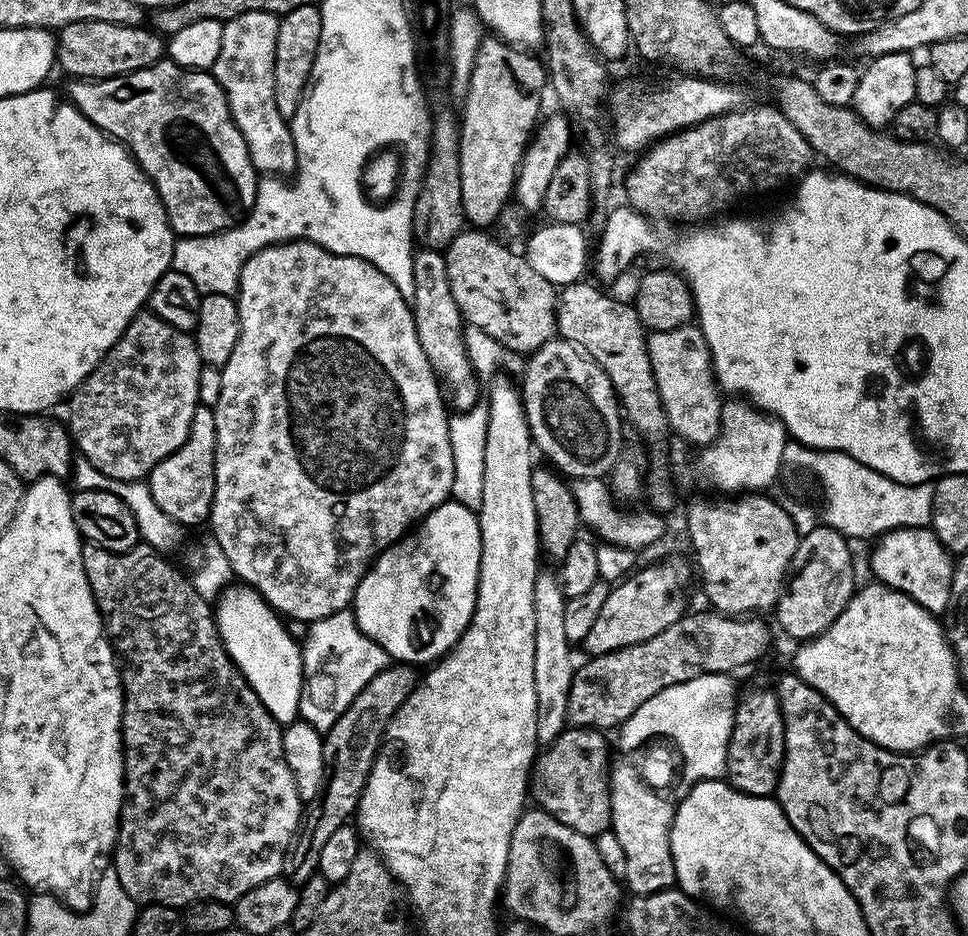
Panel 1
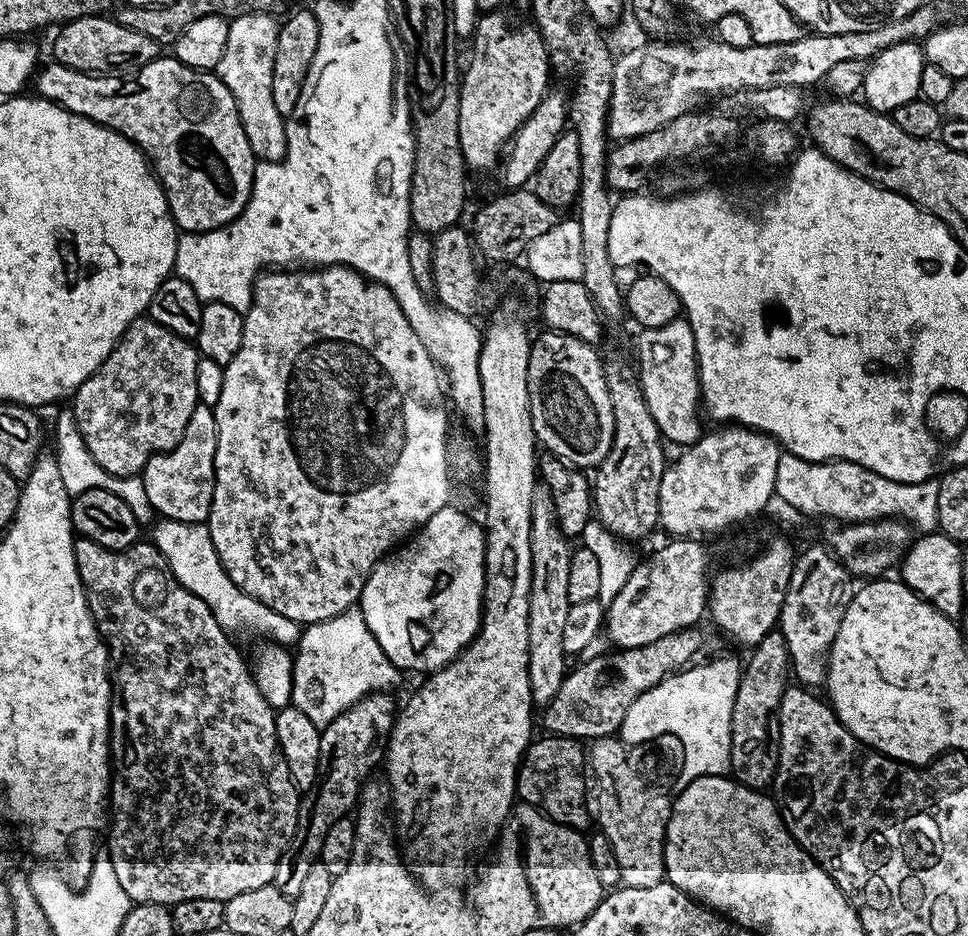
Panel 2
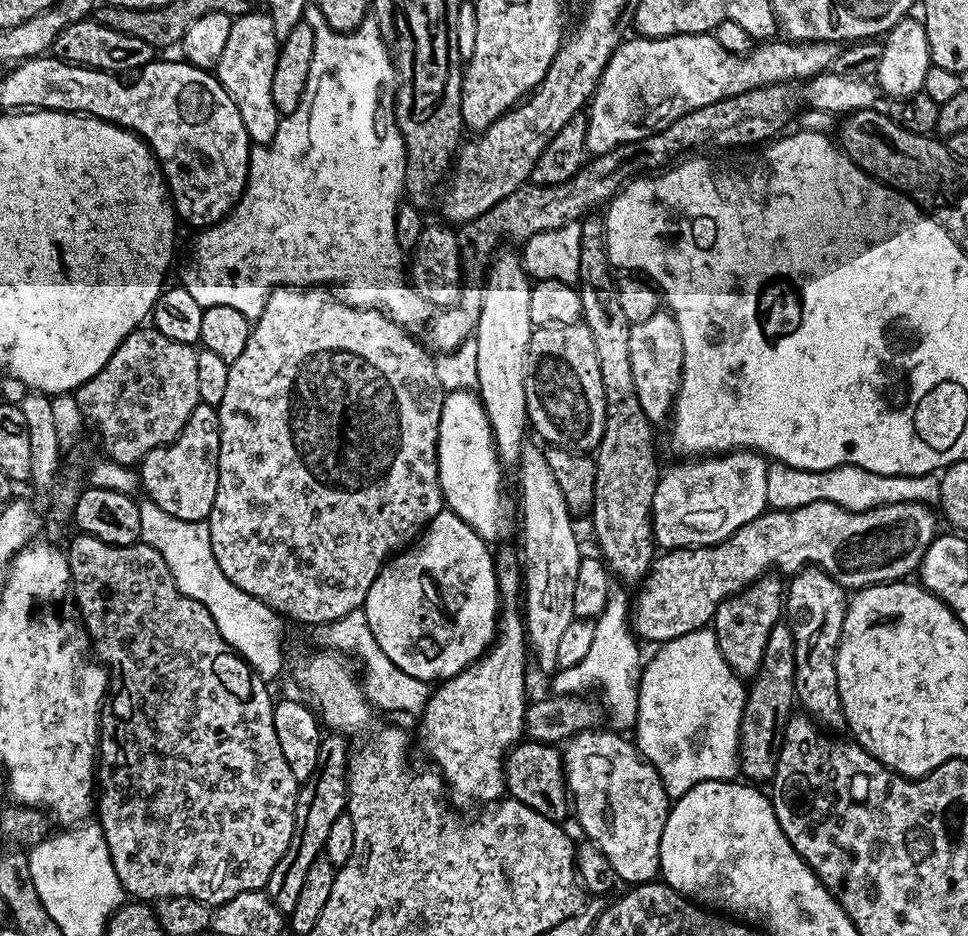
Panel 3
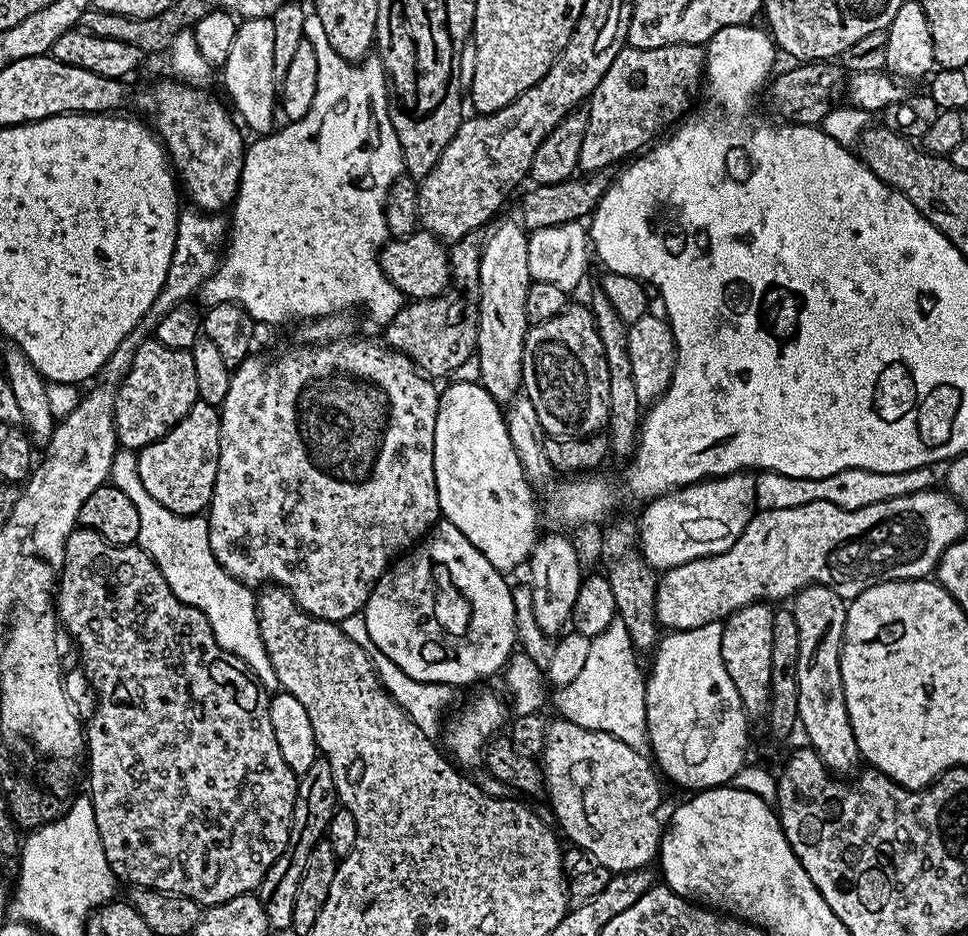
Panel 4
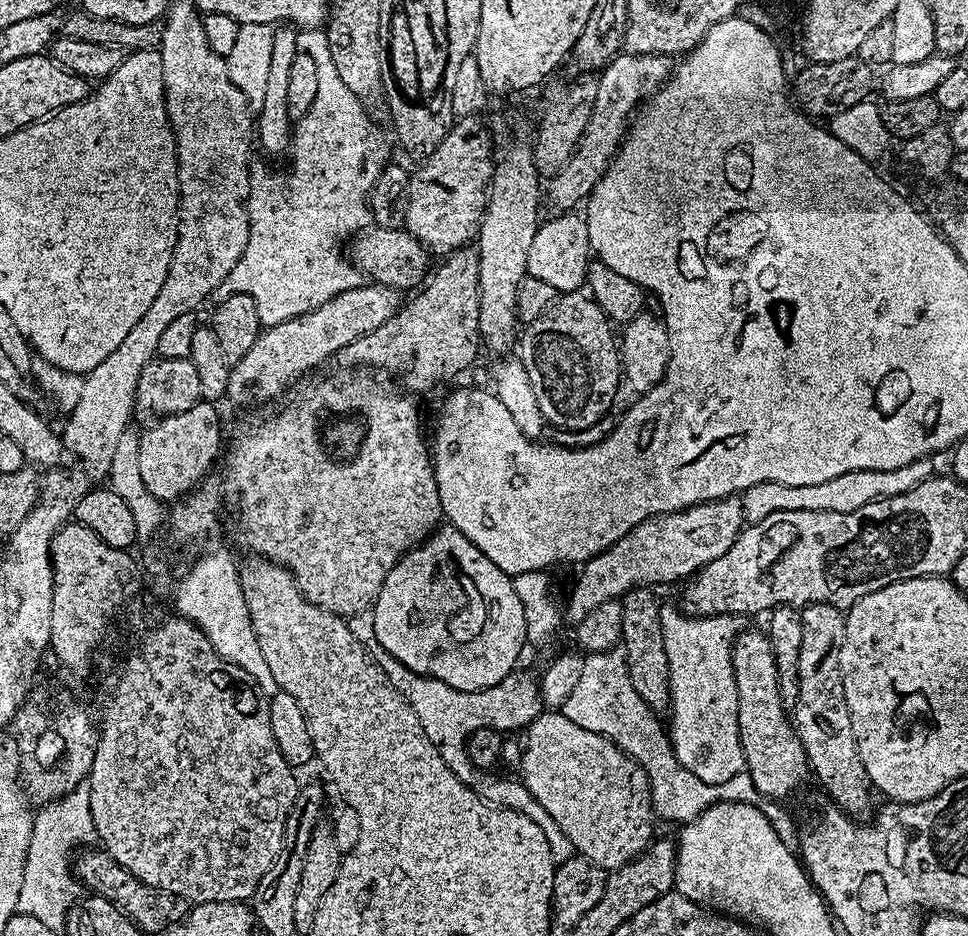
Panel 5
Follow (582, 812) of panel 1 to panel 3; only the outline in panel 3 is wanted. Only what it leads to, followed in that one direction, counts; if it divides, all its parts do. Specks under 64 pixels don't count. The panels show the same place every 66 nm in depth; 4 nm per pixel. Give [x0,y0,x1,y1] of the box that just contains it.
[504,739,570,822]

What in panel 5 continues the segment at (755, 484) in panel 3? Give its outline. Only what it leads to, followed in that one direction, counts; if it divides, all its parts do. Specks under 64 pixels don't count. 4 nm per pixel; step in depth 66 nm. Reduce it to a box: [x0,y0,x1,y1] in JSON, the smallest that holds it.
[568,495,745,625]

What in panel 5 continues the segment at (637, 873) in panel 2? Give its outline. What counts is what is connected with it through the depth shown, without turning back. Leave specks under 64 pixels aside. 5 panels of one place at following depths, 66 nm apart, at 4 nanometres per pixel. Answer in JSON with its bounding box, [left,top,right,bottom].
[519,710,654,870]

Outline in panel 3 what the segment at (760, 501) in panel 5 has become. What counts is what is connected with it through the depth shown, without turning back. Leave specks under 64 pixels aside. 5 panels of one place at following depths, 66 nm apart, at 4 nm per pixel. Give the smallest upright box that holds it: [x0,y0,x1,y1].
[766,462,940,512]

